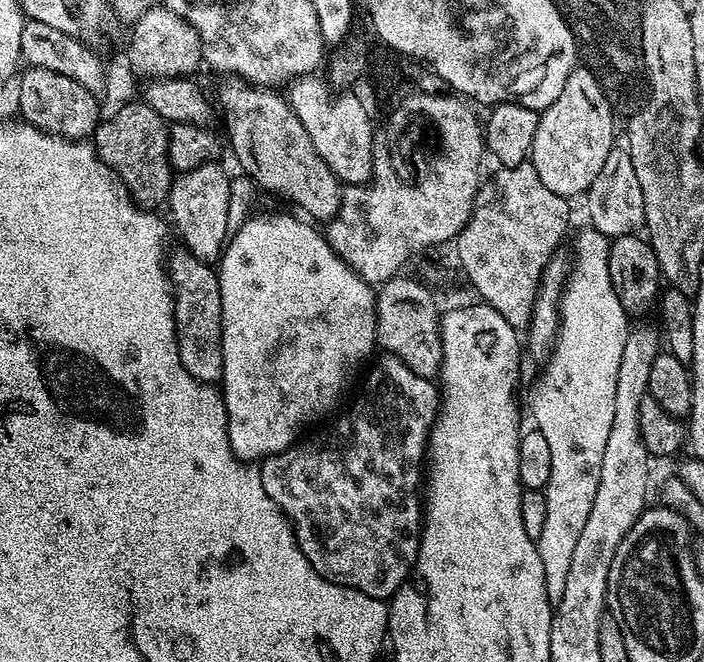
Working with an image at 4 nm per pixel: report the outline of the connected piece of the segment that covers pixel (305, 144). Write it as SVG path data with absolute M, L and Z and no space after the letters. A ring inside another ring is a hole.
M228 78L220 88L224 107L224 128L232 143L232 152L240 163L239 171L249 177L257 189L265 188L301 208L313 221L333 220L340 209L342 182L322 162L306 126L294 114L291 104L279 91L259 88L239 78ZM313 216L313 217L312 217ZM316 219L316 220L315 220Z

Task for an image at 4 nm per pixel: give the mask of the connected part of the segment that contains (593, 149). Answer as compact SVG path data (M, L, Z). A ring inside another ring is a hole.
M573 68L566 78L566 86L562 86L562 94L558 94L558 98L554 98L554 102L540 112L538 130L534 130L530 163L534 170L538 170L542 186L565 198L583 197L594 178L598 178L606 162L606 154L610 154L614 146L612 116L613 106L598 78L594 78L589 68Z

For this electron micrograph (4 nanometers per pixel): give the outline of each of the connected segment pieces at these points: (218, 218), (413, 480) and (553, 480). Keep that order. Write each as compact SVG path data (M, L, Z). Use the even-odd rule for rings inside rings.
M219 163L204 164L189 172L181 172L173 179L168 192L166 209L172 215L174 232L184 239L183 247L204 264L215 265L230 236L232 210L232 181L229 174L219 168Z
M380 354L375 357L375 360L376 365L372 369L370 369L371 367L367 369L367 372L369 371L368 381L365 382L364 389L361 390L360 397L356 400L356 405L325 436L312 436L309 440L301 439L290 445L284 452L265 456L259 465L259 470L266 494L270 494L272 501L288 517L288 522L296 534L298 546L302 550L302 554L306 554L310 566L314 566L314 570L318 570L318 574L322 578L335 584L341 584L343 588L353 588L367 596L387 601L402 587L405 580L408 579L408 575L412 573L412 567L416 564L422 527L422 500L420 497L422 477L426 472L428 435L432 432L436 415L440 412L440 389L429 377L414 374L414 370L410 370L410 366L406 366L406 362L402 362L397 356Z
M585 226L577 234L576 260L574 256L568 282L564 285L564 295L560 297L560 329L556 335L556 345L552 347L552 355L543 365L544 373L532 392L535 431L542 433L550 445L550 482L542 489L546 498L546 523L542 529L542 538L535 541L542 558L542 570L546 570L546 594L553 602L562 598L574 545L582 535L586 518L590 518L594 494L598 494L602 454L606 451L606 438L610 438L610 425L614 423L614 390L618 387L618 365L622 362L622 346L626 346L626 334L630 327L630 314L622 302L618 302L618 294L614 294L614 286L610 282L609 243L609 237L603 236L597 228L591 226Z

